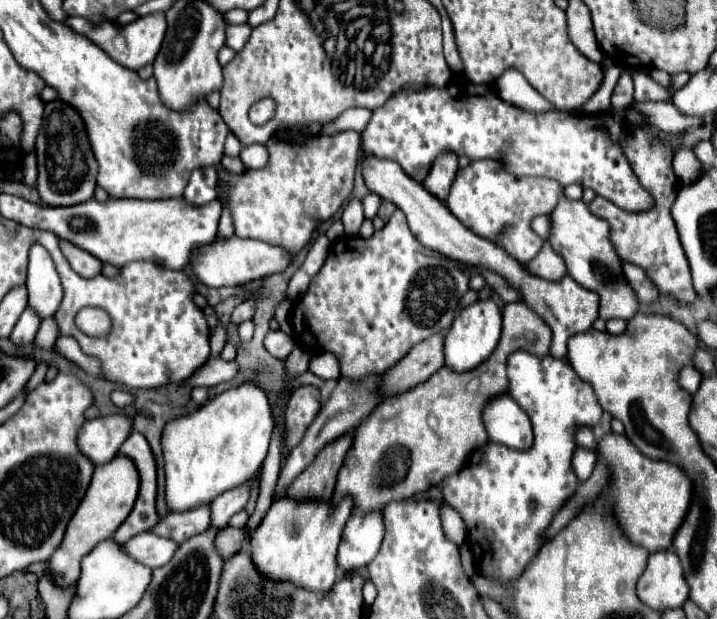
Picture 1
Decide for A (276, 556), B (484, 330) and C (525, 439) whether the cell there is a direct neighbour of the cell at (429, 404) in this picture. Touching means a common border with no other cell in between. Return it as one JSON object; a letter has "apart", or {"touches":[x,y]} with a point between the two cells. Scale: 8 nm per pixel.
{"A":{"touches":[340,502]},"B":{"touches":[486,358]},"C":{"touches":[482,410]}}

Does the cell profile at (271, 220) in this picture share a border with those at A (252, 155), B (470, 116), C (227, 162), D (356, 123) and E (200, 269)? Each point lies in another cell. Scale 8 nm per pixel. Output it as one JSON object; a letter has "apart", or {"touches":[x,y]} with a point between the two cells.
{"A":{"touches":[267,161]},"B":{"touches":[360,144]},"C":{"touches":[234,172]},"D":{"touches":[339,132]},"E":{"touches":[264,242]}}

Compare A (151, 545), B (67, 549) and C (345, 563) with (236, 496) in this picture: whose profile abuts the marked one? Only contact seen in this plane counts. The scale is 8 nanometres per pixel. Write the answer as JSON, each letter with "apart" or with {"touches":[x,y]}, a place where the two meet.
{"A":"apart","B":"apart","C":"apart"}

